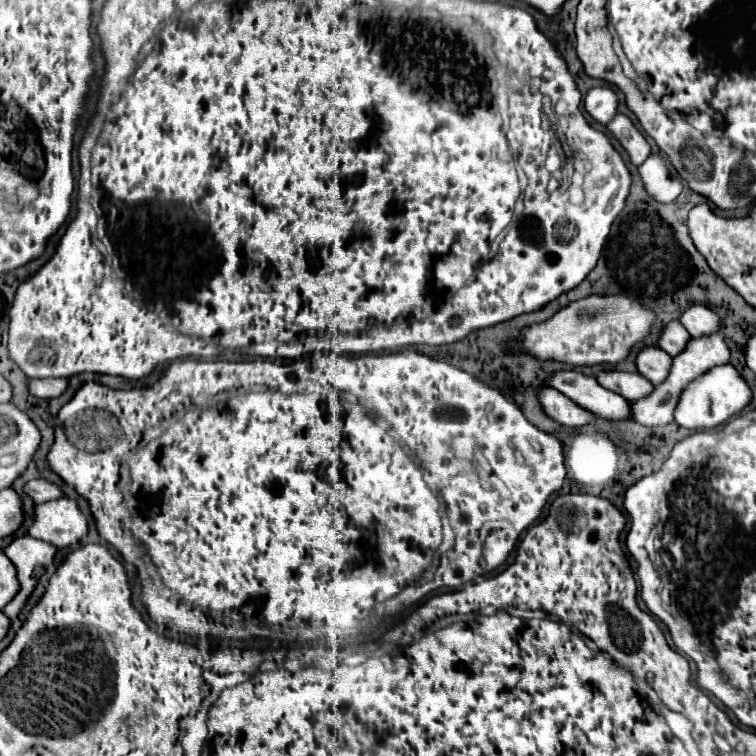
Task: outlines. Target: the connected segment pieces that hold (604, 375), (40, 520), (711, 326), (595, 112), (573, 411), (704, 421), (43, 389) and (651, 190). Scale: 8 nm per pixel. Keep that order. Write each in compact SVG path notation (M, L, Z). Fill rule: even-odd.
M608 370L608 372L598 372L596 380L600 386L624 396L628 402L640 400L652 392L652 384L640 376L638 372L620 372L620 370Z
M58 498L34 506L34 520L28 536L44 540L56 548L76 546L86 534L86 516L72 498Z
M690 304L690 308L686 308L680 314L678 320L682 322L682 326L694 338L720 330L720 318L718 318L718 314L714 314L710 308L702 306L702 304Z
M598 86L592 88L586 98L584 98L584 110L598 122L598 124L608 124L614 116L616 116L616 108L618 108L618 98L616 94L606 88L606 86Z
M548 386L540 388L538 400L540 400L544 412L564 426L584 426L594 420L592 412L580 408L578 404L574 404L570 398L566 398L564 394L560 394L554 388L548 388Z
M722 364L718 368L712 368L710 372L704 372L704 376L698 376L698 380L692 380L682 390L682 396L674 410L674 422L688 430L710 430L726 424L730 416L740 412L750 402L750 398L752 392L738 370L732 364Z
M50 378L50 380L26 380L26 388L34 398L56 398L68 386L66 378Z
M650 156L640 168L640 178L644 182L644 188L652 200L658 200L660 204L670 204L678 198L682 192L680 180L670 180L670 172L660 156Z

